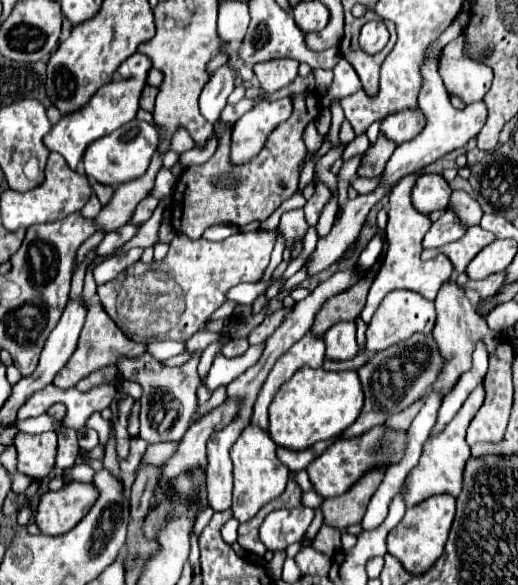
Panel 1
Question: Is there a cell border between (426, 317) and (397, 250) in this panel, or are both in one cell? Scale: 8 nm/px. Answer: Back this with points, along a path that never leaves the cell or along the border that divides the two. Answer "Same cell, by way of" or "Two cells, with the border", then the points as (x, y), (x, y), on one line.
Two cells, with the border (370, 324), (376, 309), (378, 309), (384, 297), (390, 291), (398, 289), (410, 290), (420, 293), (420, 295), (427, 297), (429, 300), (435, 300)

